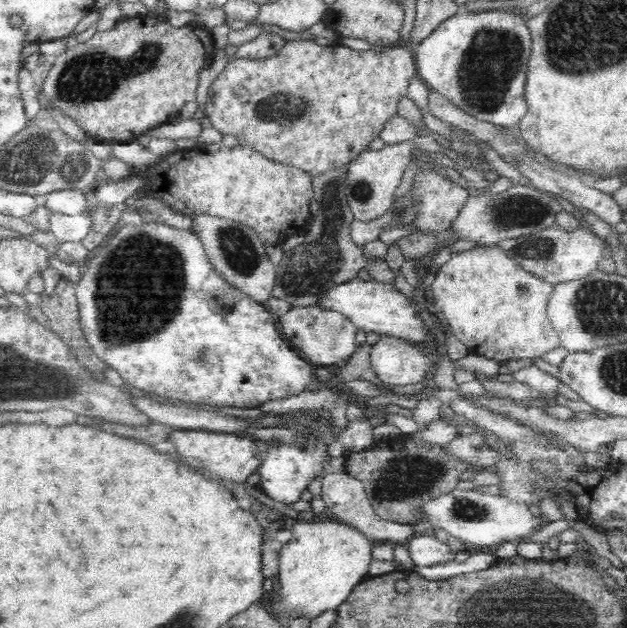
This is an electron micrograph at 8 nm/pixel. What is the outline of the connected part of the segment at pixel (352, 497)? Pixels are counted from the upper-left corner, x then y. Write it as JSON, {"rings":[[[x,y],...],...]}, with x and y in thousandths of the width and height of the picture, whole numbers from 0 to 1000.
{"rings":[[[545,752],[517,755],[512,768],[512,791],[526,820],[537,828],[571,839],[585,857],[592,855],[595,860],[609,860],[609,863],[619,866],[632,865],[638,868],[640,865],[652,863],[659,855],[665,854],[654,836],[603,823],[584,790],[581,769],[574,763],[561,761],[557,755]]]}

